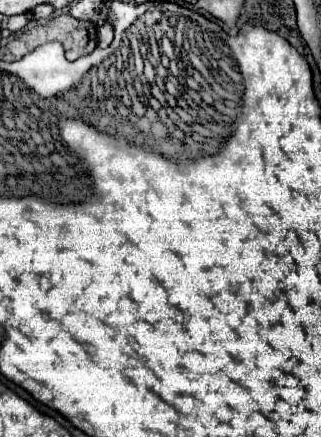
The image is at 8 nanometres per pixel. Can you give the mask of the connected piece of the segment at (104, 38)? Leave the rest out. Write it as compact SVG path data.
M105 22L103 26L97 28L97 46L107 48L111 44L111 40L113 40L113 28L111 28L111 24Z

